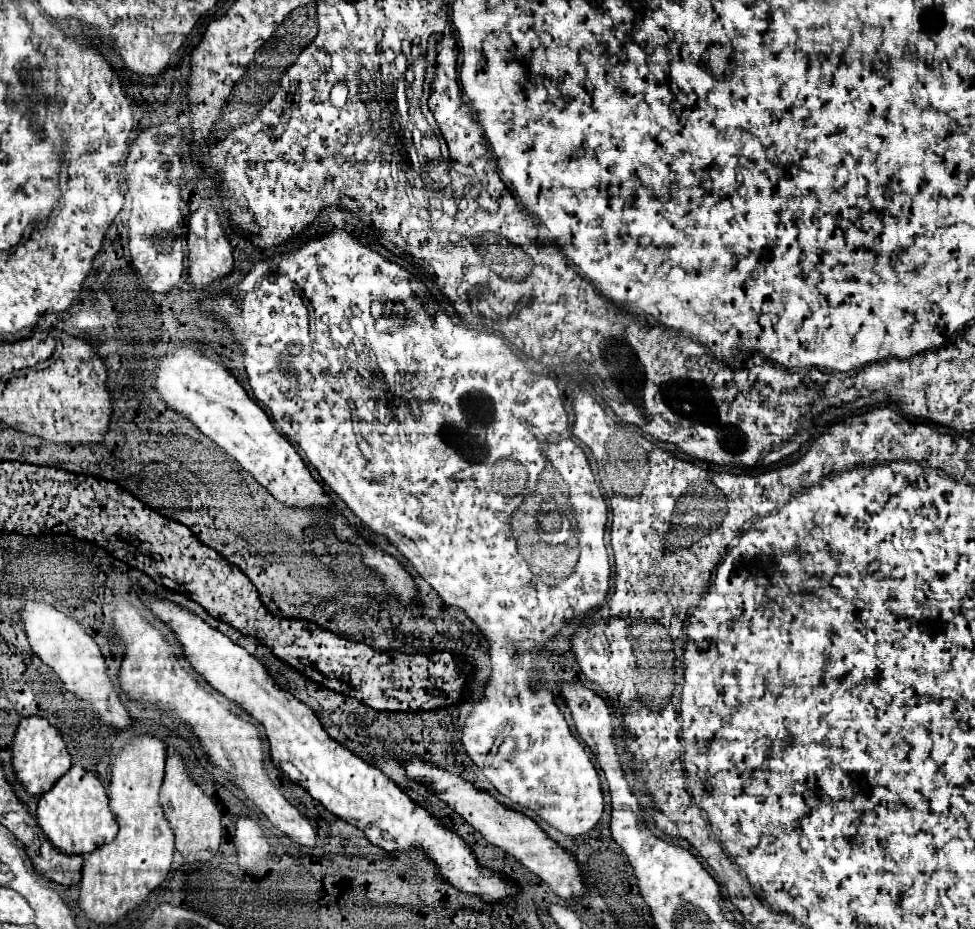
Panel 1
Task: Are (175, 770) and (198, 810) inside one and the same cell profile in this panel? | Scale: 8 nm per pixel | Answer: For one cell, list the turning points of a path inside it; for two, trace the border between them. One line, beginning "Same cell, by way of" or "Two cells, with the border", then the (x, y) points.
Same cell, by way of (176, 794)

